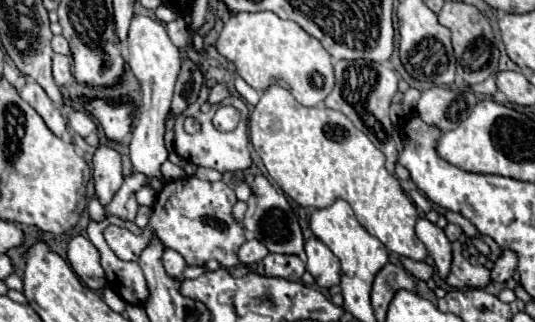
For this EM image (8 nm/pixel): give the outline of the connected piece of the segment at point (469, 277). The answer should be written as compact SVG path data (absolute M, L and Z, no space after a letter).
M454 242L452 250L454 250L452 270L450 270L450 276L446 278L446 282L450 286L454 286L454 288L484 288L492 282L488 268L478 268L462 256L460 242Z

